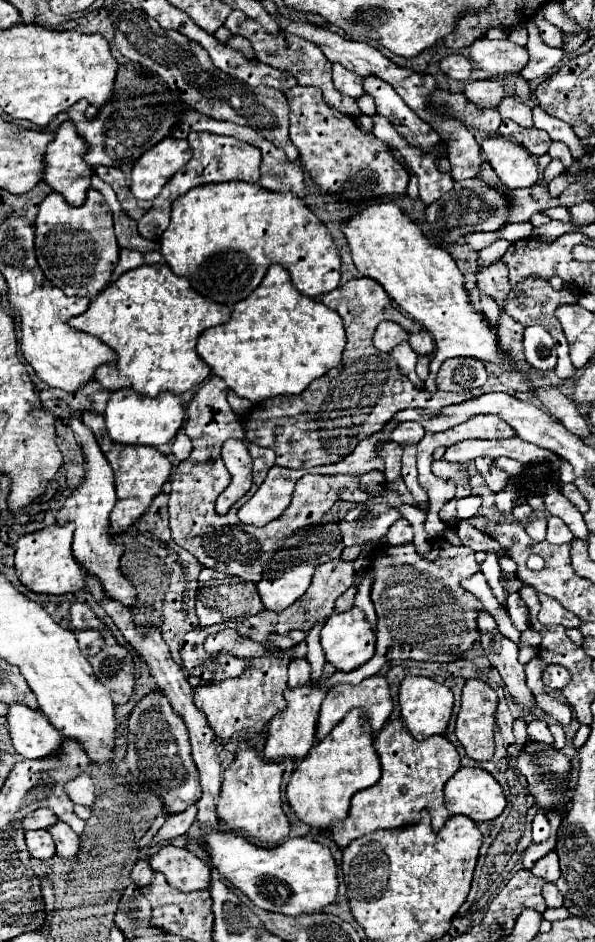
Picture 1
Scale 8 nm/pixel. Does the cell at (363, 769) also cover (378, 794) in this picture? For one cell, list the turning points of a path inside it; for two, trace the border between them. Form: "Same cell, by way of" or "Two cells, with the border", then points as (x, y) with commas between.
Two cells, with the border (333, 824), (335, 821), (344, 821), (349, 816), (350, 802), (355, 793), (376, 785), (381, 778), (381, 760), (374, 746), (376, 734)

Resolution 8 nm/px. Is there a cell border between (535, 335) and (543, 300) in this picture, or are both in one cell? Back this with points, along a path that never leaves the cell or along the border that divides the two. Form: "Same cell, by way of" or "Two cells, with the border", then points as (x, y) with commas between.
Two cells, with the border (525, 327), (542, 325), (547, 328), (554, 342), (556, 342), (558, 363), (555, 370)

